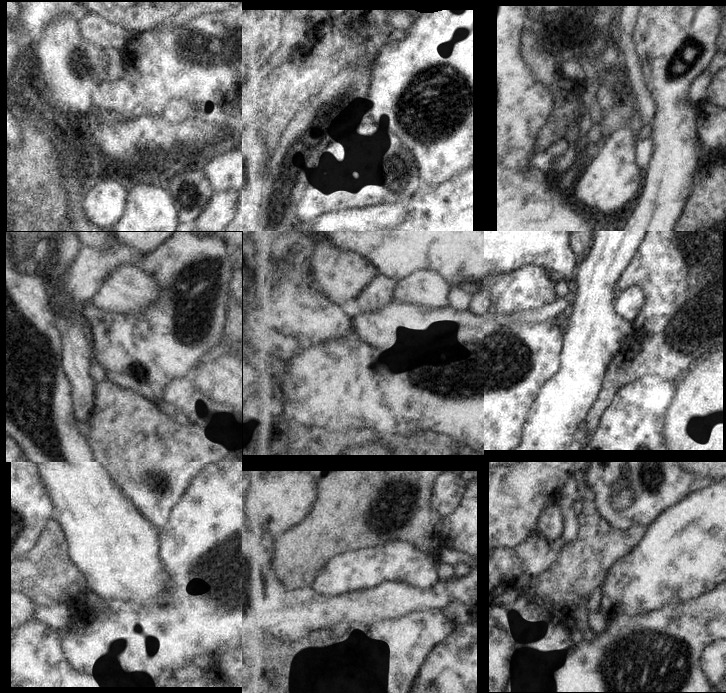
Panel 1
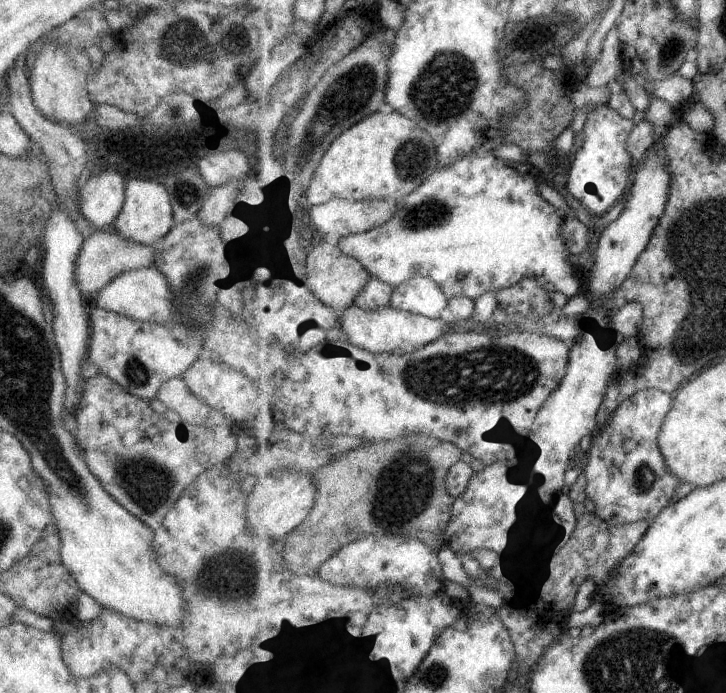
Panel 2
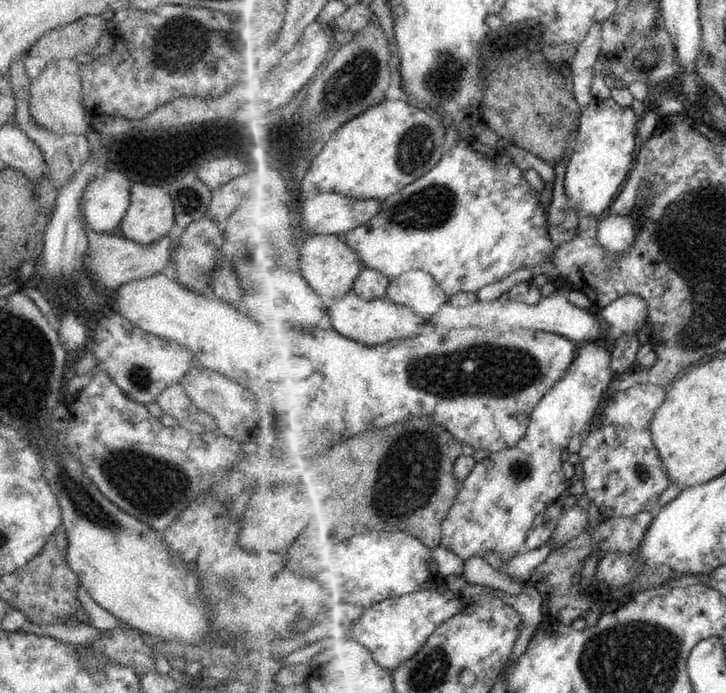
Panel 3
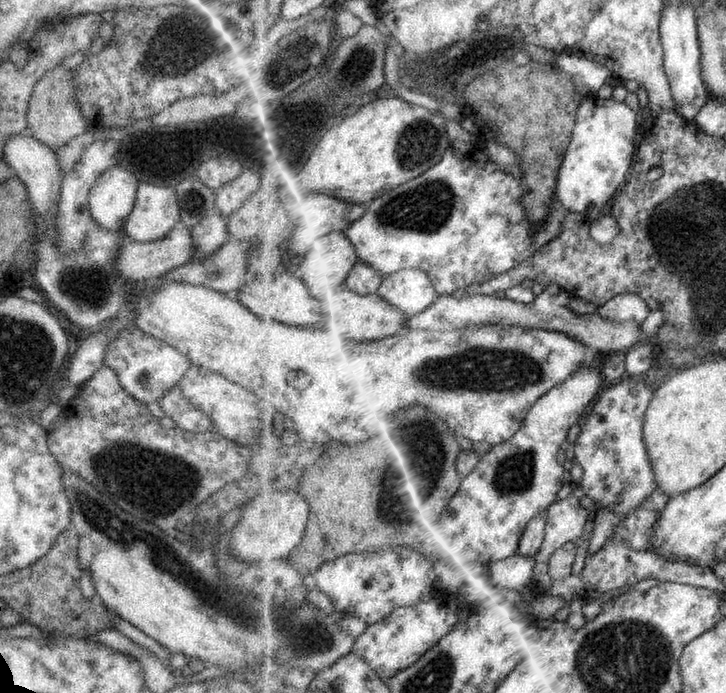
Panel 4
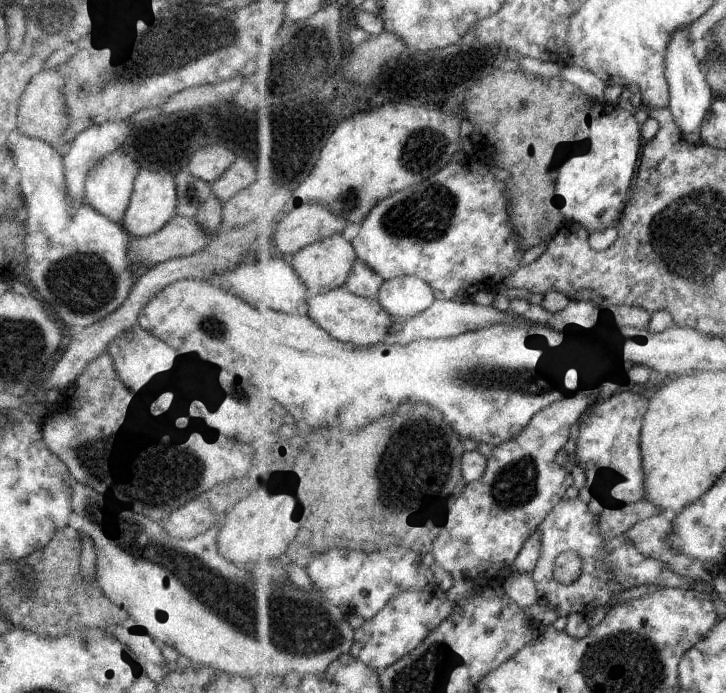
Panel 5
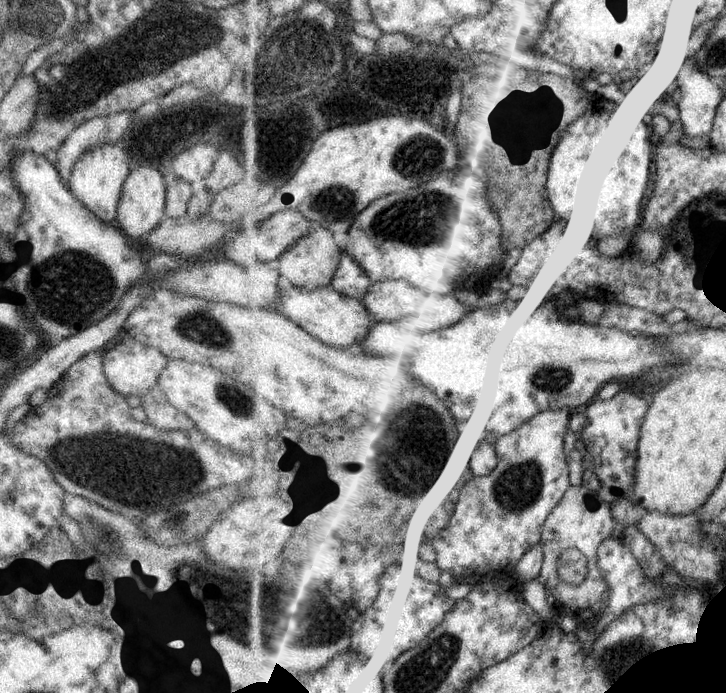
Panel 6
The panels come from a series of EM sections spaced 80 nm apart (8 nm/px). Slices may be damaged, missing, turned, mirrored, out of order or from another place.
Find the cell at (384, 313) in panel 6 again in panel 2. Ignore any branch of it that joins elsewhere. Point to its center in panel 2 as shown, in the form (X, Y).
(420, 296)

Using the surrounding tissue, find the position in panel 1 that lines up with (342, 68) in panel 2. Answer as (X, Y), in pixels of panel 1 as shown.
(331, 78)

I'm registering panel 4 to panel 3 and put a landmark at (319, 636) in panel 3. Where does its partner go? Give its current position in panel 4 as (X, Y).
(321, 637)

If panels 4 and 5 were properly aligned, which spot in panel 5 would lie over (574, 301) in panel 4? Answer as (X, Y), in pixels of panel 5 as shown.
(578, 308)

